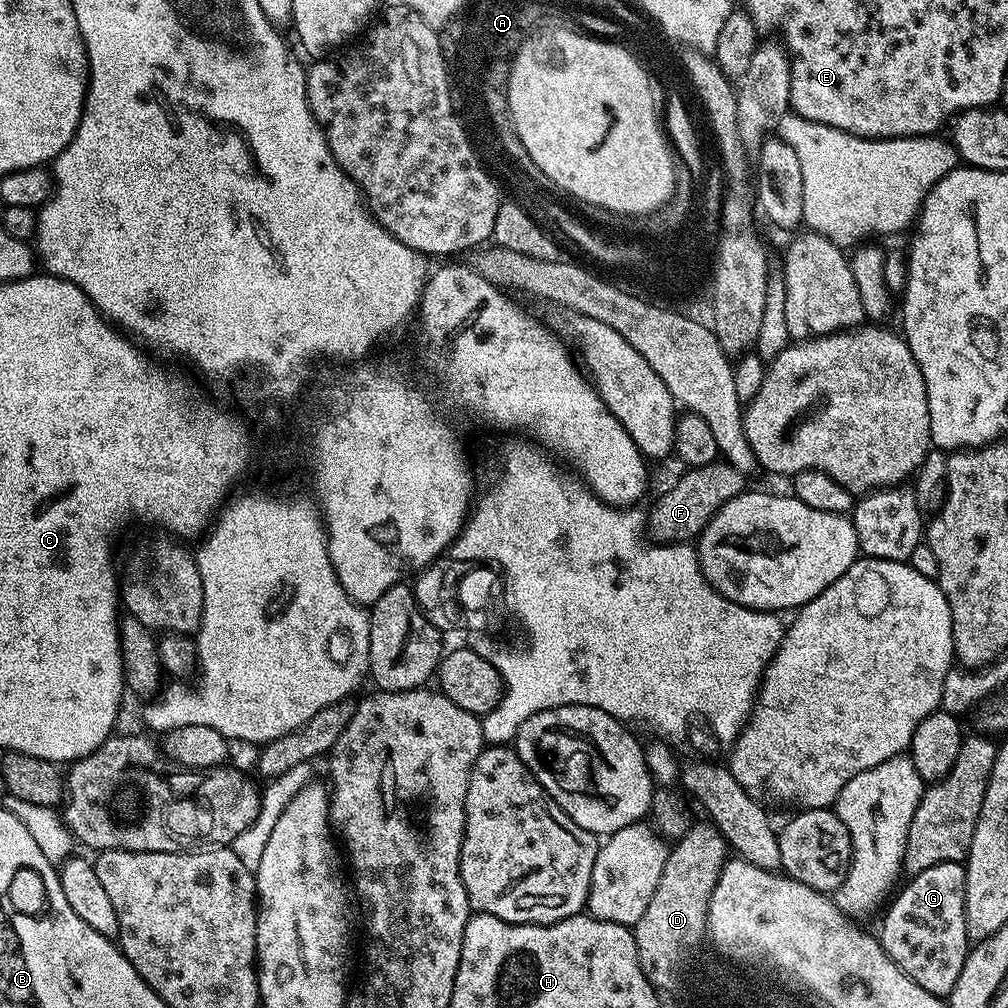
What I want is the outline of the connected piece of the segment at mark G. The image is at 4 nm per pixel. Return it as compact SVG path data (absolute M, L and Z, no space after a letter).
M942 862L938 866L930 866L930 870L922 870L922 874L911 877L909 884L896 896L896 901L888 908L884 916L884 925L878 931L878 939L886 950L886 954L901 968L906 975L922 990L941 998L947 998L954 990L954 982L958 982L958 974L962 974L962 966L970 951L970 941L966 930L966 906L964 905L966 874L963 863Z

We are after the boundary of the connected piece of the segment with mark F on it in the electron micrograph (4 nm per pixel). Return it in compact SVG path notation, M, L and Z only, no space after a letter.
M717 462L688 468L676 480L673 488L668 488L656 500L652 512L647 513L646 528L651 539L657 544L678 544L692 542L703 532L716 511L735 496L745 495L745 473L739 472L726 462Z

